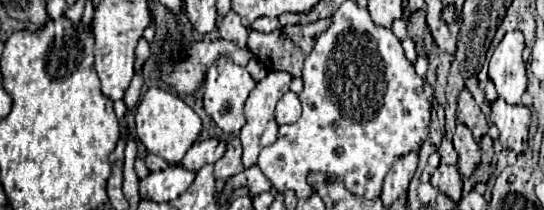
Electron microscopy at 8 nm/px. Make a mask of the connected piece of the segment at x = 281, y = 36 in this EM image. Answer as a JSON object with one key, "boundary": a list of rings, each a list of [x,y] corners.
{"boundary":[[[318,20],[306,26],[286,26],[270,34],[252,30],[248,46],[266,70],[284,70],[292,78],[300,78],[304,58],[312,52],[316,38],[328,30],[330,24],[330,20]]]}

